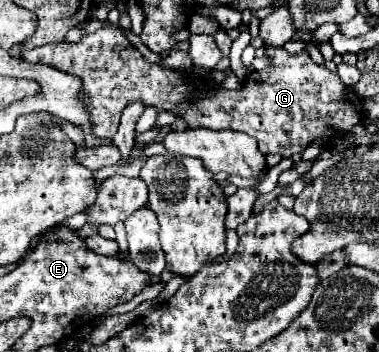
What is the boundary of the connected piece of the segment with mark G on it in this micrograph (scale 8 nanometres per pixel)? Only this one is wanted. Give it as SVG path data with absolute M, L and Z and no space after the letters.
M103 23L99 31L85 35L77 43L49 43L25 51L21 57L25 61L47 63L81 79L81 101L89 107L89 121L99 139L111 139L117 133L119 117L133 101L141 101L145 107L155 107L157 111L171 111L185 119L189 129L207 127L247 133L259 141L263 155L279 153L283 157L303 153L313 141L343 137L363 119L363 101L357 93L343 85L339 75L313 63L307 51L291 55L281 47L269 47L267 57L273 65L249 73L241 89L235 91L211 85L209 79L189 71L163 67L163 61L145 61L127 41L125 33L111 23Z

